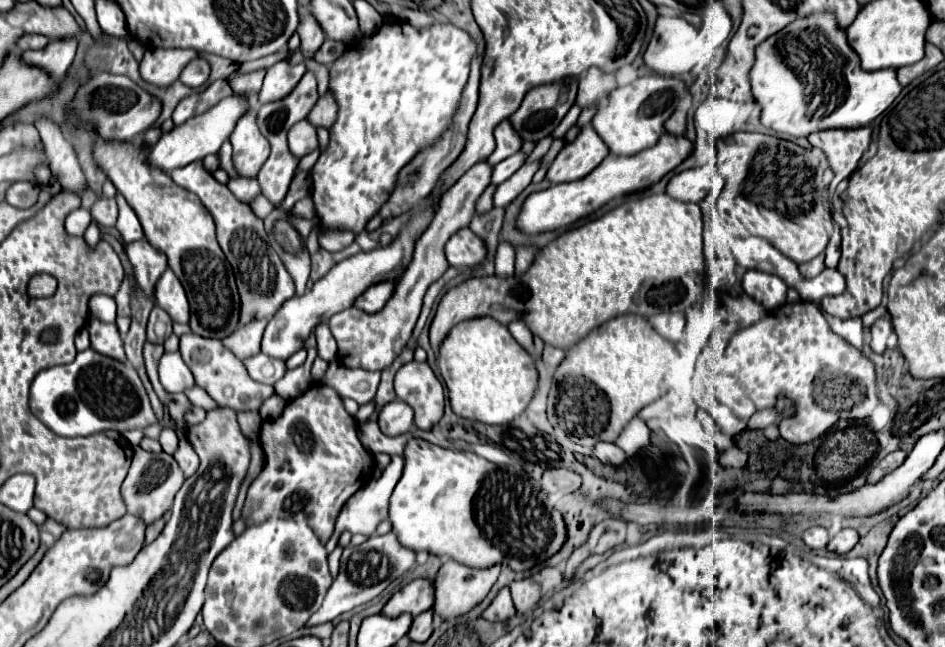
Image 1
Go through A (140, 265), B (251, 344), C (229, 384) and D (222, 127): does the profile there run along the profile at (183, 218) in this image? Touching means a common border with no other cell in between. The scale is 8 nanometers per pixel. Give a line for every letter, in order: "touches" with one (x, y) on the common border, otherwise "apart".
A: touches (158, 249)
B: touches (232, 333)
C: touches (205, 337)
D: touches (152, 166)

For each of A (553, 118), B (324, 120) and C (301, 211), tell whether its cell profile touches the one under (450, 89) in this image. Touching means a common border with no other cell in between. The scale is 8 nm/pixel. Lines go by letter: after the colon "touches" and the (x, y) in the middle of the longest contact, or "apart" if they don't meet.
A: apart
B: touches (336, 107)
C: touches (314, 206)

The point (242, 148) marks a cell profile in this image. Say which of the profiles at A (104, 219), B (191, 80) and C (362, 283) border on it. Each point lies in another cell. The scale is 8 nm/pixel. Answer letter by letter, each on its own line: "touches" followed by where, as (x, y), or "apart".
A: apart
B: apart
C: apart

